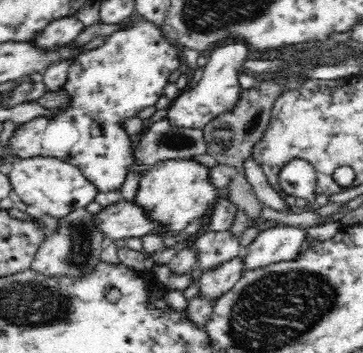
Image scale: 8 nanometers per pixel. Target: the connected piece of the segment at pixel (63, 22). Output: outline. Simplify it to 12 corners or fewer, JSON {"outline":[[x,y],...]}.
{"outline":[[75,16],[56,18],[30,42],[41,53],[58,51],[83,27]]}

